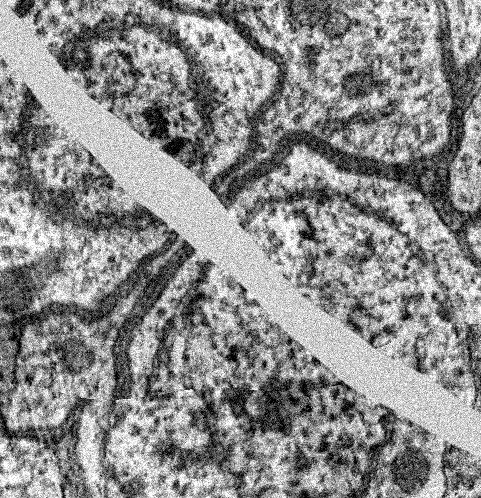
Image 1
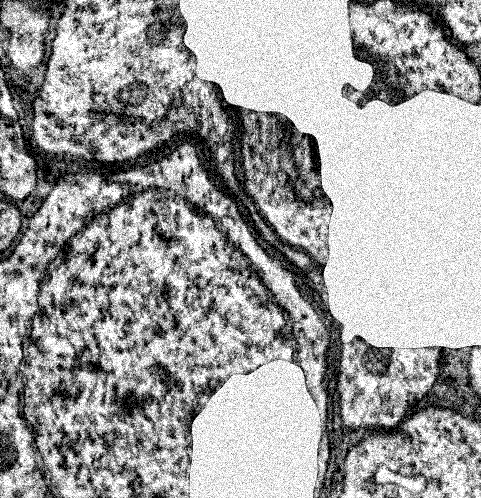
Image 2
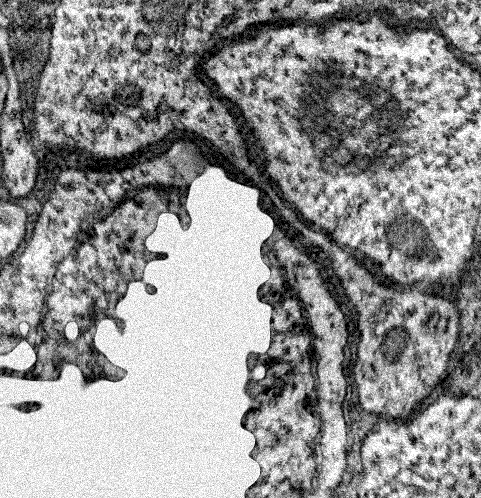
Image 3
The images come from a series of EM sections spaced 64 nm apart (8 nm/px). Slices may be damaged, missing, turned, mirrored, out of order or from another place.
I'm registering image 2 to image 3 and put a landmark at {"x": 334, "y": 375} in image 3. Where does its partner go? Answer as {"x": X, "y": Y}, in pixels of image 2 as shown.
{"x": 320, "y": 388}

